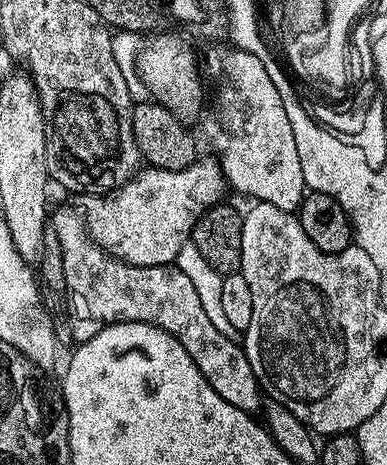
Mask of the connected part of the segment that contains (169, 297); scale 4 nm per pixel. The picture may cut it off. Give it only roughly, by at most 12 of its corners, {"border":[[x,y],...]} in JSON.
{"border":[[78,211],[53,223],[71,336],[152,324],[177,338],[207,384],[258,413],[242,347],[213,326],[169,264],[110,256]]}

